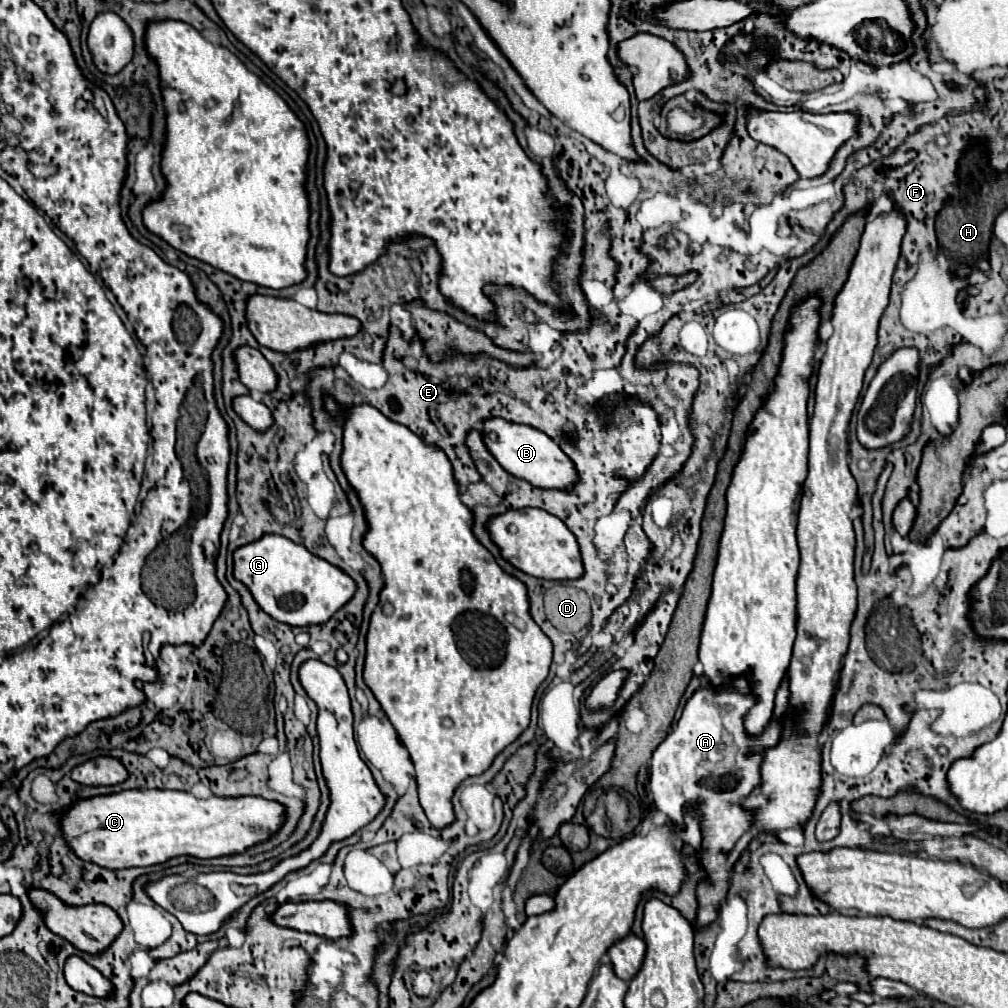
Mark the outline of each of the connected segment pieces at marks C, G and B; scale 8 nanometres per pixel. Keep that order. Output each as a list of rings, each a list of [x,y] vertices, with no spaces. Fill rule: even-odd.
[[[125,790],[109,796],[95,796],[89,800],[75,802],[61,820],[61,828],[73,852],[87,862],[95,862],[109,870],[131,868],[131,866],[153,866],[163,864],[171,858],[193,856],[193,858],[221,858],[243,854],[247,848],[257,846],[277,834],[285,824],[285,806],[275,800],[261,796],[239,796],[223,798],[209,796],[205,800],[195,798],[191,792],[177,790]]]
[[[265,534],[259,542],[241,546],[235,550],[233,560],[235,578],[251,590],[255,602],[271,618],[289,626],[325,624],[357,592],[355,580],[341,568],[279,534]]]
[[[491,418],[483,426],[483,434],[485,434],[485,444],[489,452],[509,474],[521,480],[527,480],[529,484],[537,488],[547,488],[547,490],[571,490],[577,484],[579,476],[577,476],[575,464],[557,446],[557,442],[553,442],[541,430],[525,426],[525,424],[505,422],[503,418]]]

